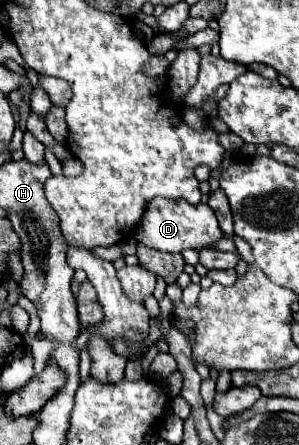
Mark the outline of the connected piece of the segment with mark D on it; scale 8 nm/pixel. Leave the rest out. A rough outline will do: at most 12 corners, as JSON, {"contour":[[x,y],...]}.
{"contour":[[156,197],[134,239],[168,253],[224,235],[206,203]]}

